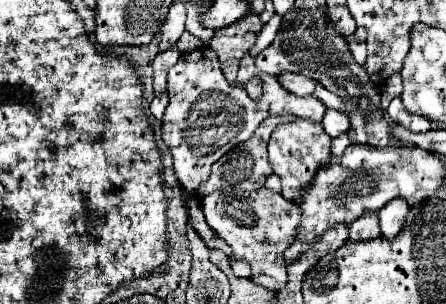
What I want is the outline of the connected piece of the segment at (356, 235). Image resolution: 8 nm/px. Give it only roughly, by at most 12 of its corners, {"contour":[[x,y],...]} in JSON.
{"contour":[[374,211],[350,225],[350,241],[372,241],[380,235]]}

